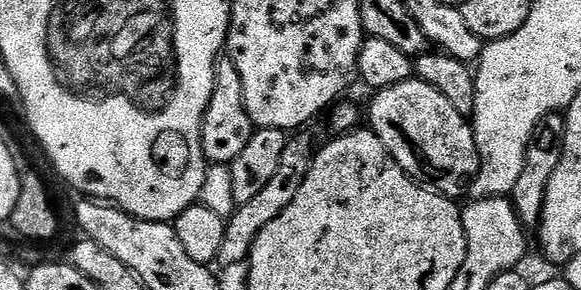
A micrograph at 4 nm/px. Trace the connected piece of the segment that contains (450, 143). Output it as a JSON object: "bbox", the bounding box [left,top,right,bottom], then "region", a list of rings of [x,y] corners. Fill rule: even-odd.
{"bbox":[368,78,480,197],"region":[[[411,78],[396,86],[379,88],[373,96],[370,112],[368,108],[369,127],[378,135],[380,142],[384,142],[388,154],[392,154],[396,163],[409,176],[444,196],[465,197],[480,170],[480,154],[476,150],[476,138],[471,121],[462,116],[460,110],[456,110],[456,106],[452,106],[452,102],[448,102],[448,98],[444,98],[444,94],[440,94],[440,90],[436,90],[436,86],[432,86],[426,80]]]}

